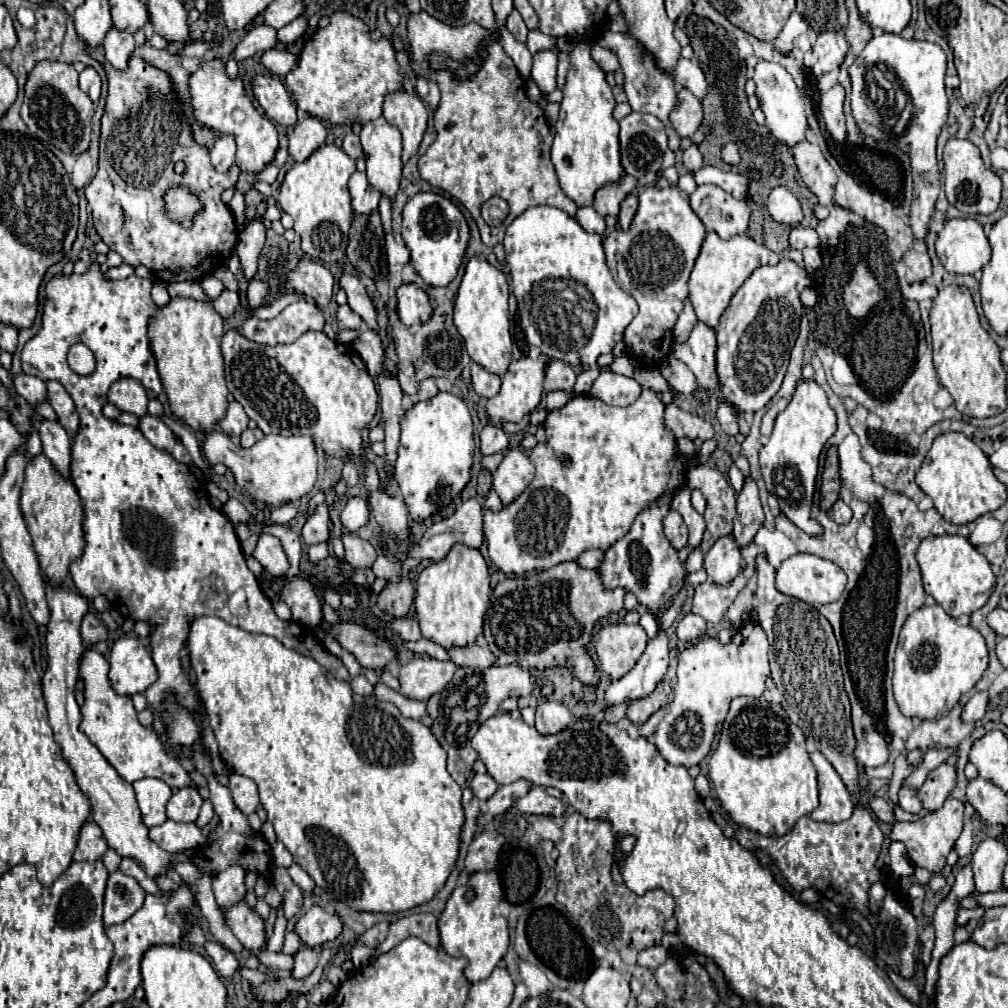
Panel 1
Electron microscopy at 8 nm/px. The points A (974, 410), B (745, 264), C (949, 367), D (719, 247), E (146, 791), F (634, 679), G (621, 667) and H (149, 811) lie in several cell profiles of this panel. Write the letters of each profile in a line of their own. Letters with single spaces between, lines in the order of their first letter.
A C
B D
E H
F
G

